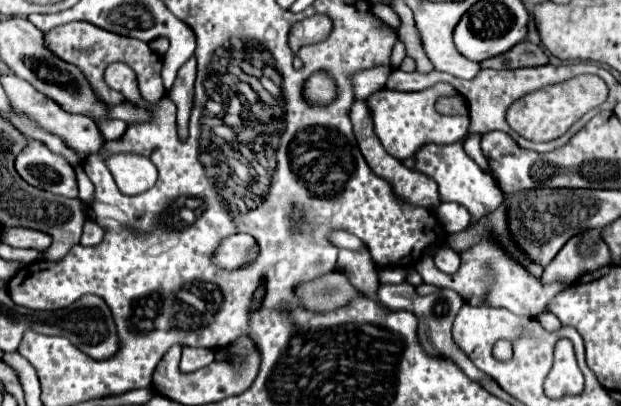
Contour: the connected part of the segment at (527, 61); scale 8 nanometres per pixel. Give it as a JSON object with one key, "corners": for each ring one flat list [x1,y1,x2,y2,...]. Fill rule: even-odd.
{"corners":[[525,40,523,44,515,46,511,52,499,54,499,58,483,60,481,66,483,68,495,68,495,70,515,70,515,68,545,66,547,62,549,62,549,58,545,56,545,52,539,46]]}

